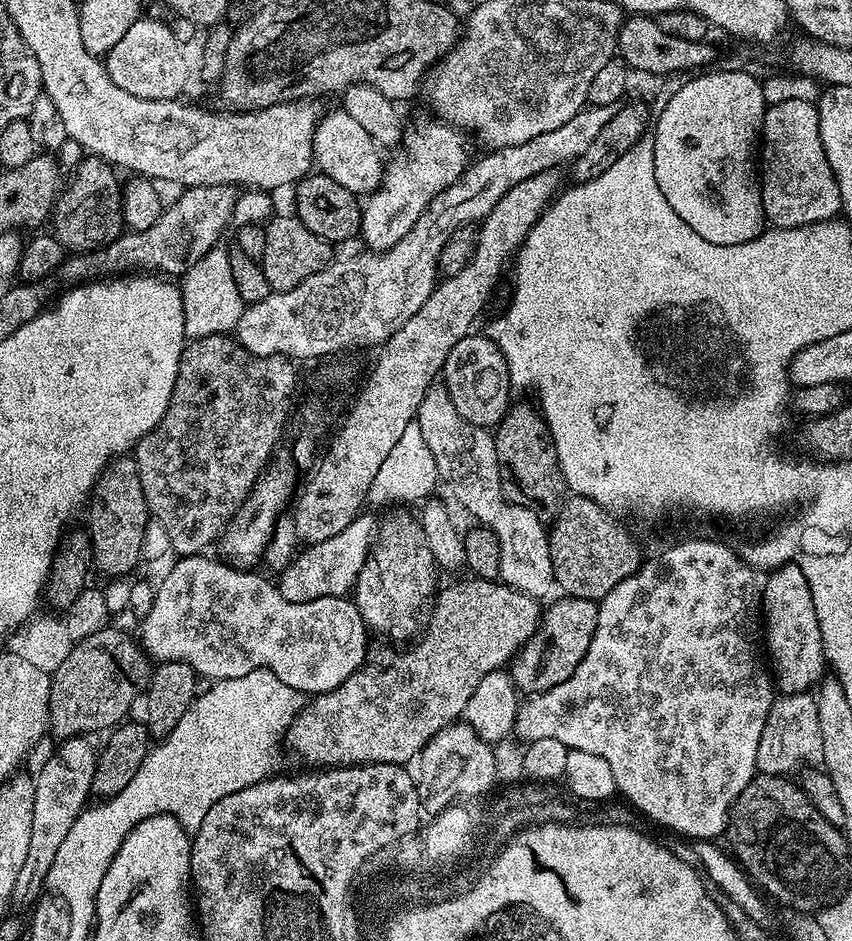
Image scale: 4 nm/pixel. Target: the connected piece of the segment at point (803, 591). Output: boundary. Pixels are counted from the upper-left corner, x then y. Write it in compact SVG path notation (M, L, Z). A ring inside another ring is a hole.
M794 563L781 564L780 567L771 569L767 576L768 581L765 584L763 581L762 584L762 636L766 641L766 656L770 661L775 687L786 696L811 693L826 675L826 661L822 630L818 626L818 614L814 610L814 598L810 594L810 582L806 582L806 574L802 574L800 567Z

